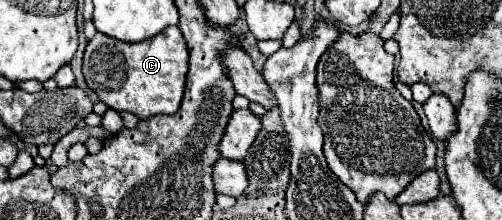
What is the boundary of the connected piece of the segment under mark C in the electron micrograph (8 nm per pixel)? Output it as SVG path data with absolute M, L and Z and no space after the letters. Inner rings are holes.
M167 27L143 43L123 43L105 33L95 33L87 43L83 57L83 75L89 89L93 89L107 107L129 111L139 119L173 115L179 109L187 69L189 51L179 27Z

